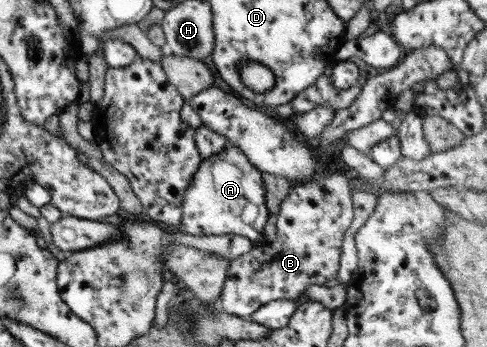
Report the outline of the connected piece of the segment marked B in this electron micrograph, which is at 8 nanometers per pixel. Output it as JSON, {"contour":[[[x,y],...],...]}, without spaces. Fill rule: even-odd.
{"contour":[[[325,172],[320,179],[310,182],[294,182],[288,196],[282,200],[276,213],[276,239],[264,241],[250,249],[245,255],[228,264],[226,279],[218,297],[218,307],[224,313],[244,319],[264,305],[274,300],[301,300],[305,287],[321,285],[337,277],[339,254],[344,231],[350,226],[353,217],[351,189],[353,176],[350,173]]]}

